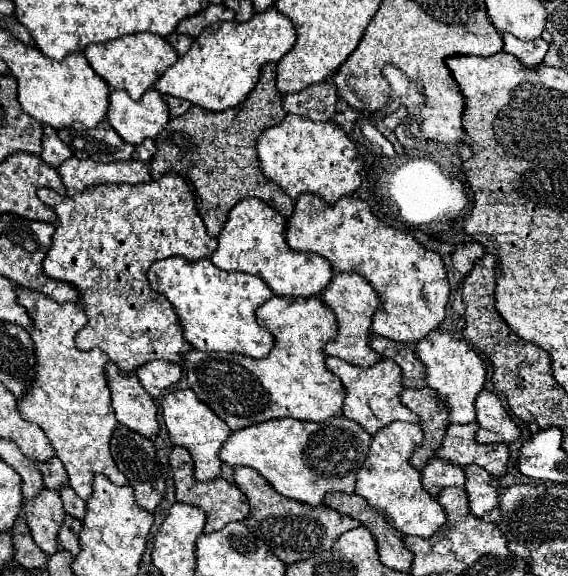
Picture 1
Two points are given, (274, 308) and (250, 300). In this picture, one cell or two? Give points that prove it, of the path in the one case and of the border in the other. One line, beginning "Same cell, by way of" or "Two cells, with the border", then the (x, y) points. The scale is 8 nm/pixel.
Two cells, with the border (273, 348), (275, 338), (266, 327), (257, 323), (256, 312), (261, 305), (264, 305), (274, 295)

